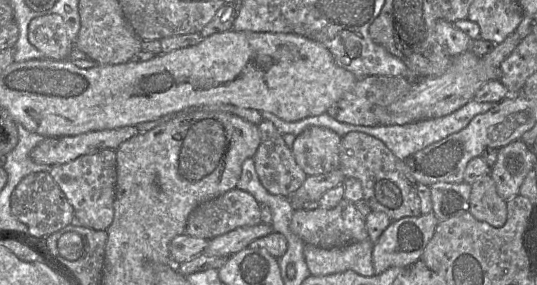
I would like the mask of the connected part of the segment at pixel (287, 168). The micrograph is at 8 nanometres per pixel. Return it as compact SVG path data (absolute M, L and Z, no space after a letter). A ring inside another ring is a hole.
M262 119L258 124L258 129L260 143L253 156L253 161L259 181L269 193L288 197L302 186L307 175L297 165L292 151L283 141L283 135L272 122Z

